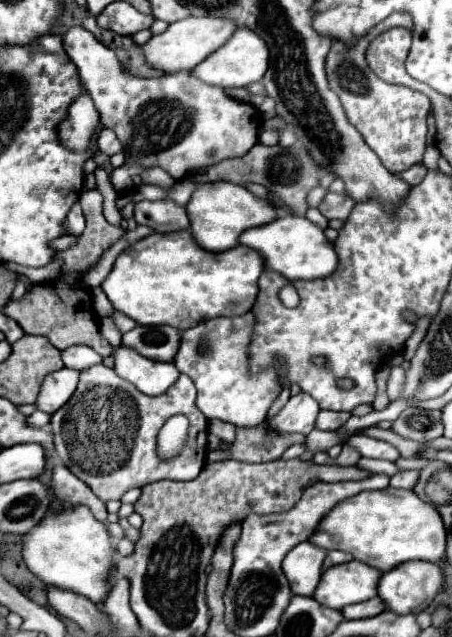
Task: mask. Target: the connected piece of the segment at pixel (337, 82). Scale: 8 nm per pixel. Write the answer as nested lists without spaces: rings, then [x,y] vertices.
[[[369,33],[349,49],[339,41],[333,43],[325,65],[327,79],[333,91],[339,95],[347,119],[357,127],[365,143],[377,153],[381,163],[391,173],[399,173],[415,163],[421,163],[423,159],[431,104],[423,93],[381,81],[365,61],[367,45],[369,45]]]

